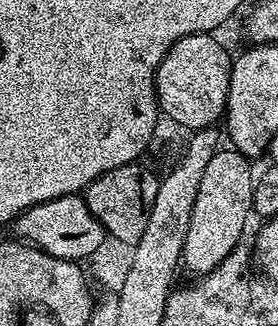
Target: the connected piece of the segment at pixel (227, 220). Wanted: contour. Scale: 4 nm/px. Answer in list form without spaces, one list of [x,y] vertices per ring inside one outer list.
[[[219,148],[215,151],[212,160],[206,165],[202,173],[201,186],[197,191],[197,198],[193,200],[193,210],[189,221],[189,230],[185,235],[182,269],[187,269],[191,276],[208,274],[229,252],[233,252],[240,245],[243,238],[243,229],[247,226],[247,217],[252,217],[253,207],[251,197],[255,191],[255,178],[251,174],[252,163],[234,148]]]

